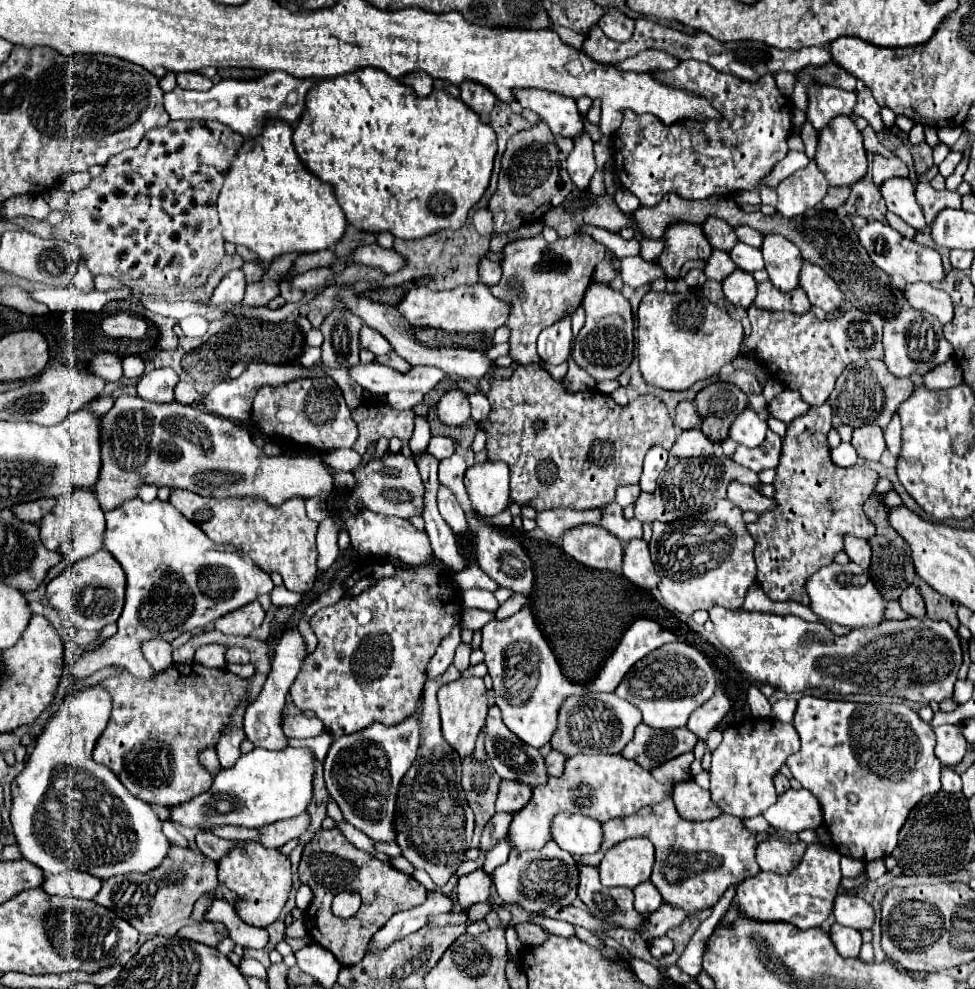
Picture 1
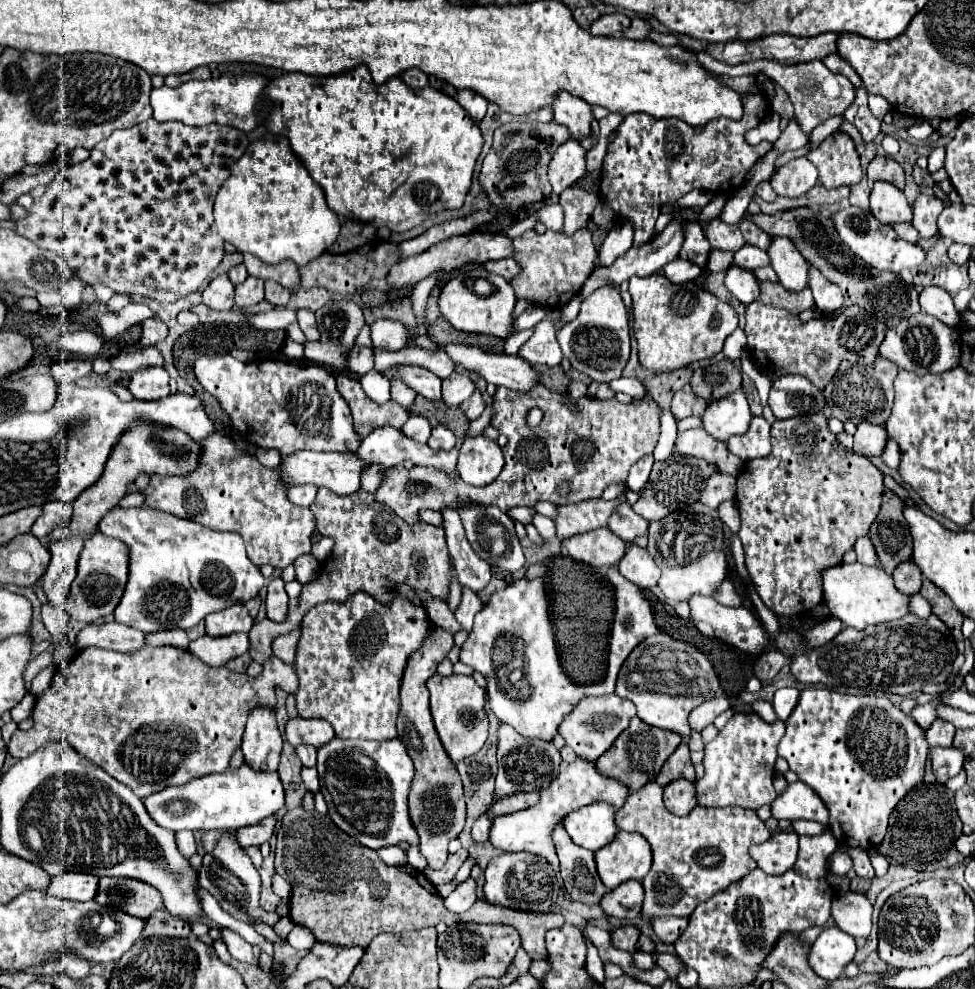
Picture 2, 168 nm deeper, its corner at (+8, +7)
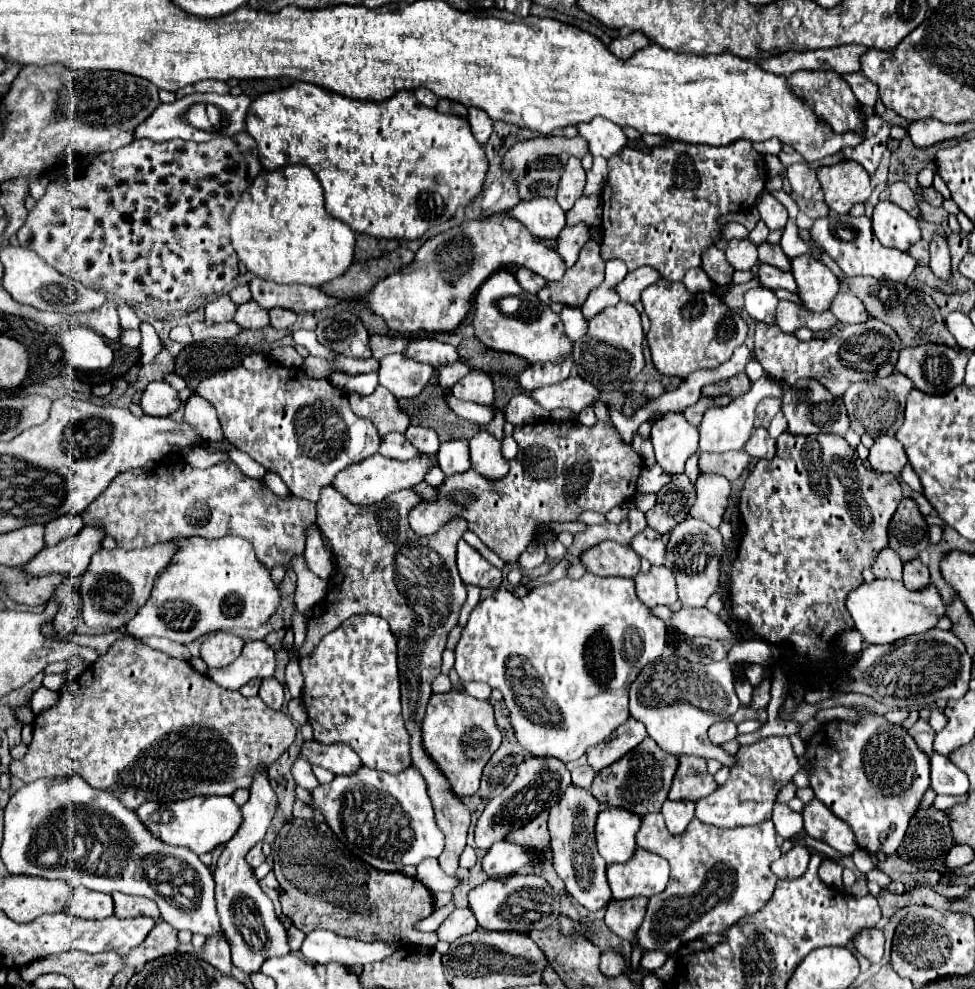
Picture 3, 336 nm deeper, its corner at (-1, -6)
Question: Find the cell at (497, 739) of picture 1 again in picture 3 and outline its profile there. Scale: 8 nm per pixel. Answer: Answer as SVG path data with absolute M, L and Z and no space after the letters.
M548 757L524 759L520 763L516 779L510 783L510 787L486 803L486 809L482 811L478 825L476 825L476 845L486 851L488 847L492 847L492 843L506 839L506 835L512 829L526 825L530 819L540 815L542 811L548 811L550 807L554 807L562 799L562 795L570 783L572 783L570 771L566 769L566 765L560 759L548 759Z

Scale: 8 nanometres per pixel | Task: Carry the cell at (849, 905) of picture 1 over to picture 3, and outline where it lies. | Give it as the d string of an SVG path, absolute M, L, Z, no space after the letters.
M870 927L868 931L860 931L856 939L852 939L854 949L868 957L872 963L878 963L884 955L884 935L878 927Z

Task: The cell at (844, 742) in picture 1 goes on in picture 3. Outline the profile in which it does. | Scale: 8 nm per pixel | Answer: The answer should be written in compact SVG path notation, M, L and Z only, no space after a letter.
M856 707L856 713L860 715L856 723L844 719L824 723L812 735L812 739L806 741L806 753L798 757L798 763L808 771L810 787L814 789L816 797L852 827L858 847L866 853L884 853L888 857L896 853L908 829L908 821L916 813L922 795L930 787L930 763L928 755L920 751L912 735L908 735L902 725L894 725L866 707Z

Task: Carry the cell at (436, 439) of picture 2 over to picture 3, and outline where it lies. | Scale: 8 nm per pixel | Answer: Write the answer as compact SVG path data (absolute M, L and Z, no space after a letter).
M448 441L448 443L442 443L436 459L438 459L438 465L444 471L444 475L464 473L464 471L470 469L468 443L464 443L464 441Z

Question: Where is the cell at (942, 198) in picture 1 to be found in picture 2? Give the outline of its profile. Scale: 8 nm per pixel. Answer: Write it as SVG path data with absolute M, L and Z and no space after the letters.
M919 194L915 204L913 204L913 226L917 228L921 238L931 238L935 234L939 234L939 226L937 226L937 216L943 210L943 202L935 196L927 196L927 194Z

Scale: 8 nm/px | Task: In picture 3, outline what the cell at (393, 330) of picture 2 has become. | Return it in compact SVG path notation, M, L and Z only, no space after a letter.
M432 337L410 339L408 341L408 349L404 351L404 355L408 355L410 359L416 359L416 361L432 363L434 367L458 361L456 347L452 347L448 343L440 343L440 341L432 339Z

